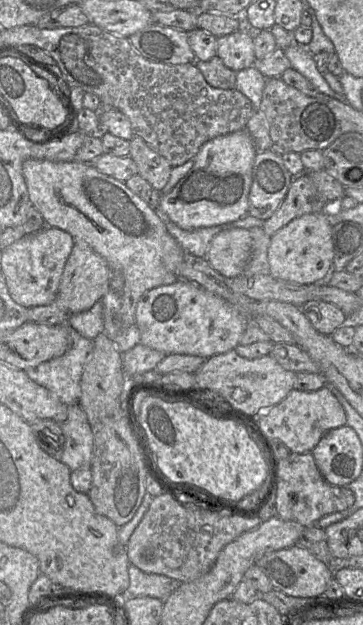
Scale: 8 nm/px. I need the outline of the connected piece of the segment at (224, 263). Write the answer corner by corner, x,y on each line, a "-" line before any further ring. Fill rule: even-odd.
234,228
217,234
212,239
204,258
218,273
234,278
243,273
251,254
250,231

